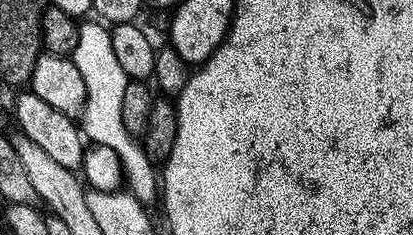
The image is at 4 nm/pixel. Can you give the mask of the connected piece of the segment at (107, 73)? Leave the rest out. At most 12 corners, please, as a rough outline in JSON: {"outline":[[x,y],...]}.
{"outline":[[81,25],[70,56],[82,80],[82,130],[114,148],[127,189],[158,198],[157,167],[125,128],[130,79],[118,64],[109,27]]}

